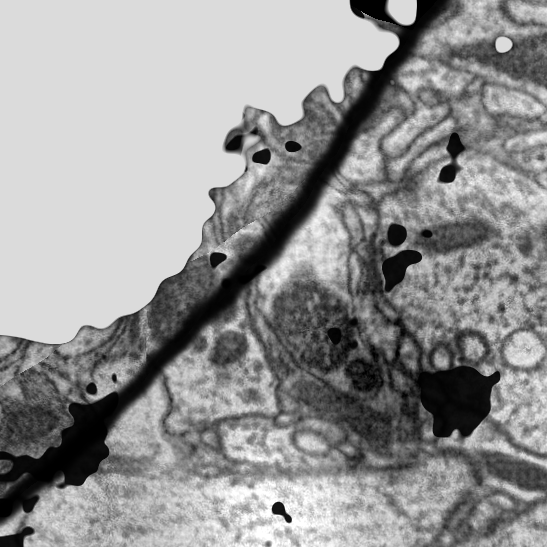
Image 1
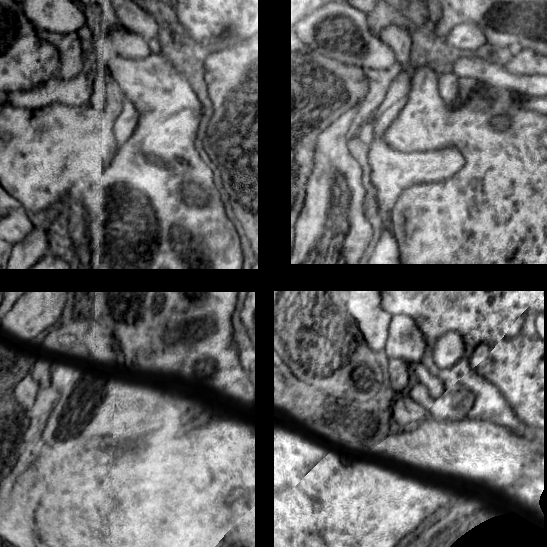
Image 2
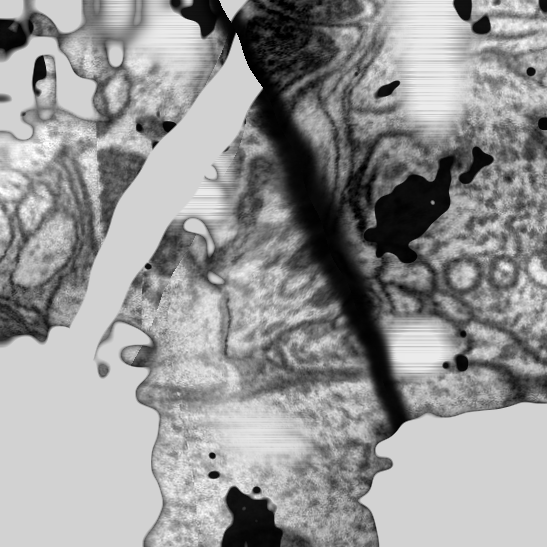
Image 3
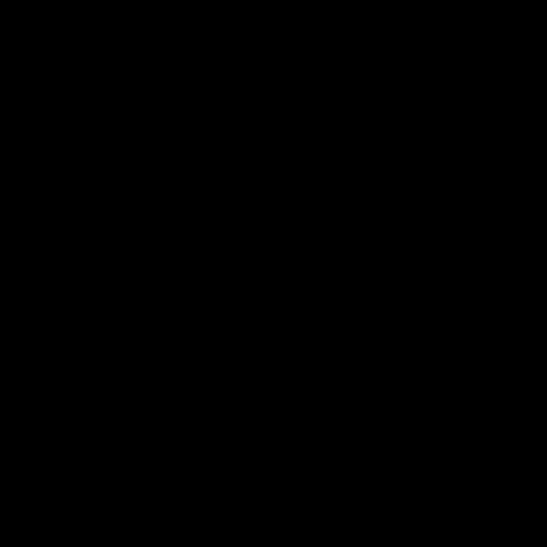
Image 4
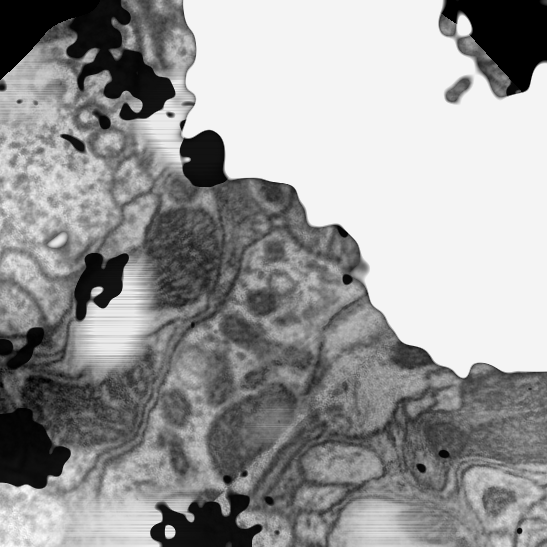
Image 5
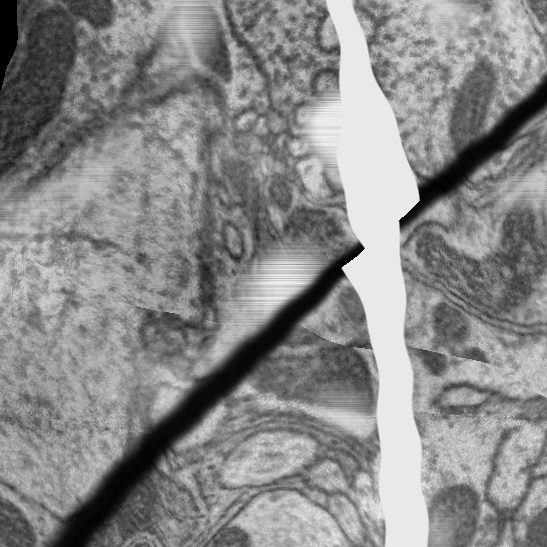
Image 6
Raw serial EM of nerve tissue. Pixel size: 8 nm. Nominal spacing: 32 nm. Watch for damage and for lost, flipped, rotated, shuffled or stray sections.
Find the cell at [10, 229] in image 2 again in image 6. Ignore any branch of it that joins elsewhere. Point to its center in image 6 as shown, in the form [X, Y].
[340, 506]

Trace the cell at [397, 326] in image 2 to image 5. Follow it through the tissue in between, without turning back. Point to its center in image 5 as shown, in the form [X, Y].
[131, 178]

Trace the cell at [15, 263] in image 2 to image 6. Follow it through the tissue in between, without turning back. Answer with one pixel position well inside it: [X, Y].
[327, 474]

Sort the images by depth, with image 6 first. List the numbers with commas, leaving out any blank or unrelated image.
6, 1, 3, 5, 2

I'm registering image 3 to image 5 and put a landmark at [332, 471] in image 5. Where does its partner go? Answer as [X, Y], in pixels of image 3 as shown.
[45, 241]

